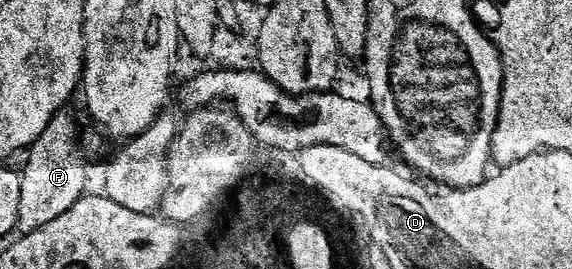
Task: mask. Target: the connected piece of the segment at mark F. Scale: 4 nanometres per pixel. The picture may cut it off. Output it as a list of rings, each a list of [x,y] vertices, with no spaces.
[[[66,109],[58,112],[57,117],[48,125],[48,129],[44,129],[40,137],[36,137],[36,141],[28,148],[28,154],[25,156],[26,167],[21,168],[24,185],[18,222],[18,231],[22,235],[30,235],[34,231],[44,229],[44,225],[68,213],[68,209],[72,209],[72,205],[76,205],[76,201],[80,201],[83,195],[87,194],[87,156],[80,146],[78,123],[68,112]]]

